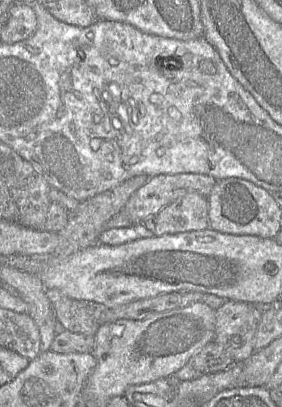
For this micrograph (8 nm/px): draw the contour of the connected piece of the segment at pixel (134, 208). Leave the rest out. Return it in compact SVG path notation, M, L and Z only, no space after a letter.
M159 174L151 177L129 198L121 211L133 224L142 223L189 192L208 197L217 180L206 174Z

